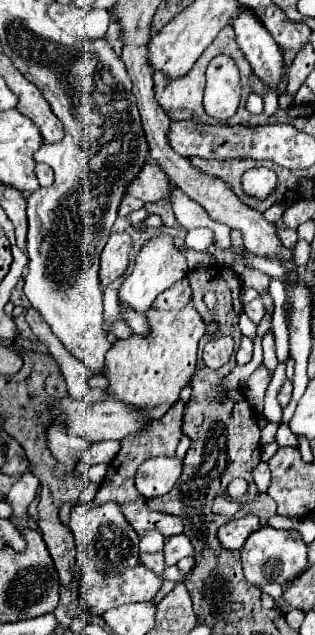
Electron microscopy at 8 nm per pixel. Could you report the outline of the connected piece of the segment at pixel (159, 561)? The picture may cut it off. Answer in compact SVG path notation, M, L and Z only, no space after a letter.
M143 553L141 563L147 565L155 575L163 575L163 553Z

